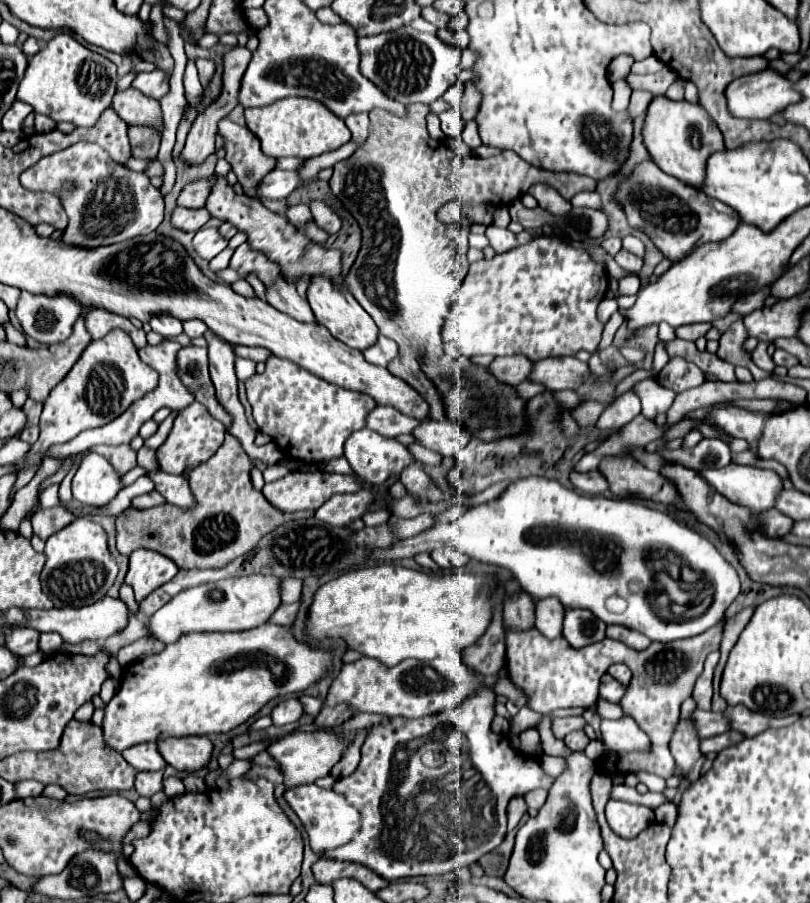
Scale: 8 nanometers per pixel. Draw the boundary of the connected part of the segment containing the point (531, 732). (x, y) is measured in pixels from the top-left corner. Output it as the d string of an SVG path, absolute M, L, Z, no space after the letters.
M526 729L520 733L520 739L522 739L522 751L528 753L528 755L534 755L534 749L536 749L536 743L538 743L538 733L536 729Z

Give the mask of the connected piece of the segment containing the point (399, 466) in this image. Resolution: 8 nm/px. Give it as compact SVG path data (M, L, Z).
M360 429L346 439L344 457L352 471L372 485L384 483L392 473L400 473L412 463L412 455L402 443L370 429Z

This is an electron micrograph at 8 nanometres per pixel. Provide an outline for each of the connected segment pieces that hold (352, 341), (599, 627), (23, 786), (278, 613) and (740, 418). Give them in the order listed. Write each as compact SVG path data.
M310 279L310 285L306 289L308 305L320 325L324 325L338 341L352 349L364 351L366 347L374 345L378 339L378 327L372 321L372 317L358 305L358 301L352 297L352 293L344 287L338 287L338 283L330 283L330 279Z
M566 609L564 615L564 639L572 647L586 647L590 643L602 641L606 635L606 623L602 623L588 609Z
M22 781L22 783L14 783L14 789L16 789L16 797L38 797L44 785L38 781Z
M298 603L282 605L282 607L278 607L272 613L272 617L268 619L268 623L274 623L274 625L292 625L292 621L296 617L296 611L298 611Z
M726 405L726 407L714 407L706 417L710 421L714 419L714 423L722 427L726 433L730 433L732 437L746 439L750 443L750 449L756 451L754 447L758 437L762 435L766 413L754 413L754 411L740 409L736 405Z

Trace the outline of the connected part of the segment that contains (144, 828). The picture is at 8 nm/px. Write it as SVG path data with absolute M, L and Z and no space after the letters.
M140 821L140 823L136 823L132 829L130 829L130 833L126 835L126 839L124 839L124 845L128 845L128 843L132 843L134 839L140 839L140 837L144 837L148 831L150 831L150 823L146 823L146 821Z

